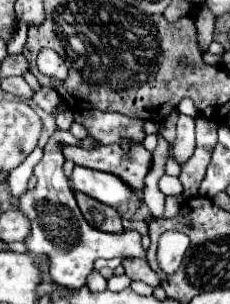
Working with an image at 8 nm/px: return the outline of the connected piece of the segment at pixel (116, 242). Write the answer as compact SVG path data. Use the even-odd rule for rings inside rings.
M56 129L50 141L44 147L44 157L40 159L38 167L34 167L34 175L38 179L36 187L32 191L26 191L20 199L18 211L24 213L30 219L32 231L24 239L24 245L28 247L28 253L32 255L46 255L50 261L50 277L54 283L60 283L64 287L82 287L86 283L86 277L94 269L96 259L112 259L112 257L144 257L144 249L140 245L142 235L138 231L124 229L120 233L104 233L94 229L80 213L74 193L68 185L68 179L62 173L64 157L58 149L58 143L62 145L76 145L84 149L96 149L100 143L94 141L94 137L86 137L84 141L74 139L70 131Z

